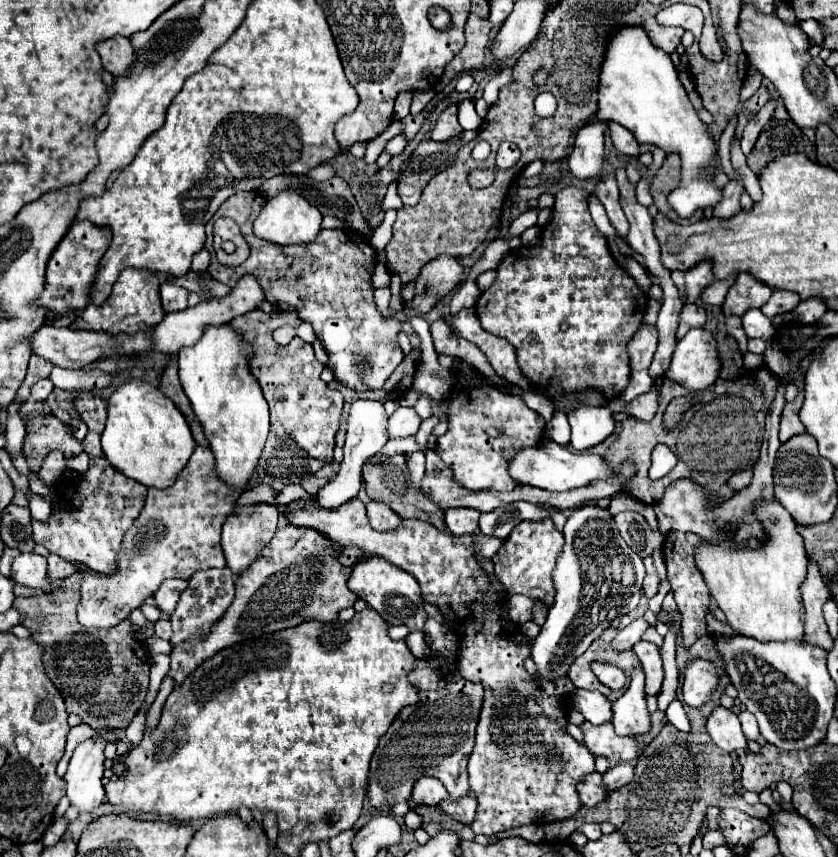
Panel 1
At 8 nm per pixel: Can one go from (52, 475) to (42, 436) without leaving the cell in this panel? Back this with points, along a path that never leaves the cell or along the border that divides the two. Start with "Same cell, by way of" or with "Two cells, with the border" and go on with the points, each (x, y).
Two cells, with the border (37, 474), (41, 470), (41, 465), (43, 464), (45, 457), (47, 457), (47, 455), (52, 450), (63, 450), (64, 456), (67, 460)

